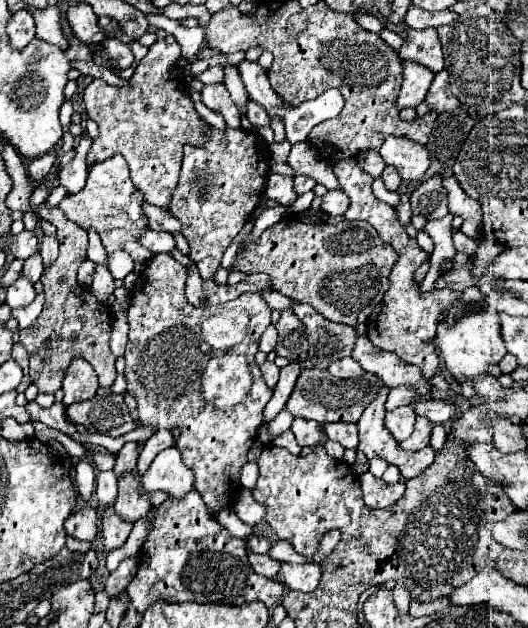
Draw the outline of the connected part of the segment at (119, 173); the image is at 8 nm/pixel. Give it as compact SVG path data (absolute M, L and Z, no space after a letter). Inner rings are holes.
M115 155L103 163L95 163L89 171L85 187L79 193L67 195L59 203L59 209L63 209L69 221L83 227L85 231L89 229L97 231L107 253L113 253L119 249L127 251L135 263L135 269L133 269L135 273L141 273L149 265L153 253L143 245L139 245L139 237L149 227L147 215L143 213L143 193L133 185L129 177L127 161L121 155Z

